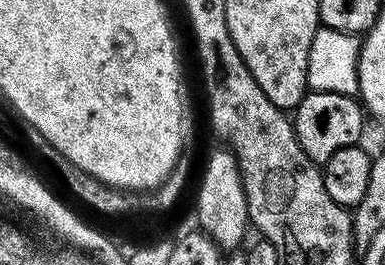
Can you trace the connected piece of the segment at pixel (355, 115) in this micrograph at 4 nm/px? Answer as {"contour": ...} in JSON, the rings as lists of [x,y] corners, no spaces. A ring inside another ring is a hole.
{"contour":[[[315,89],[306,93],[304,99],[292,110],[291,120],[299,147],[312,161],[324,163],[341,149],[351,149],[358,144],[365,129],[367,114],[358,98],[347,93],[332,93]]]}

